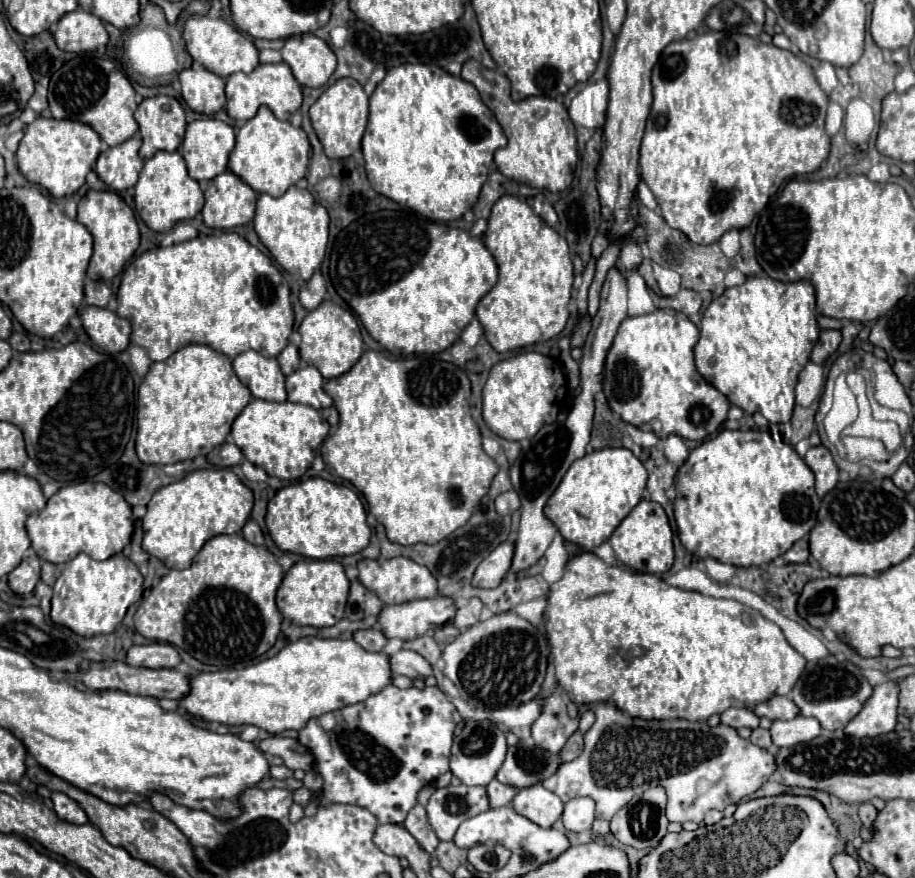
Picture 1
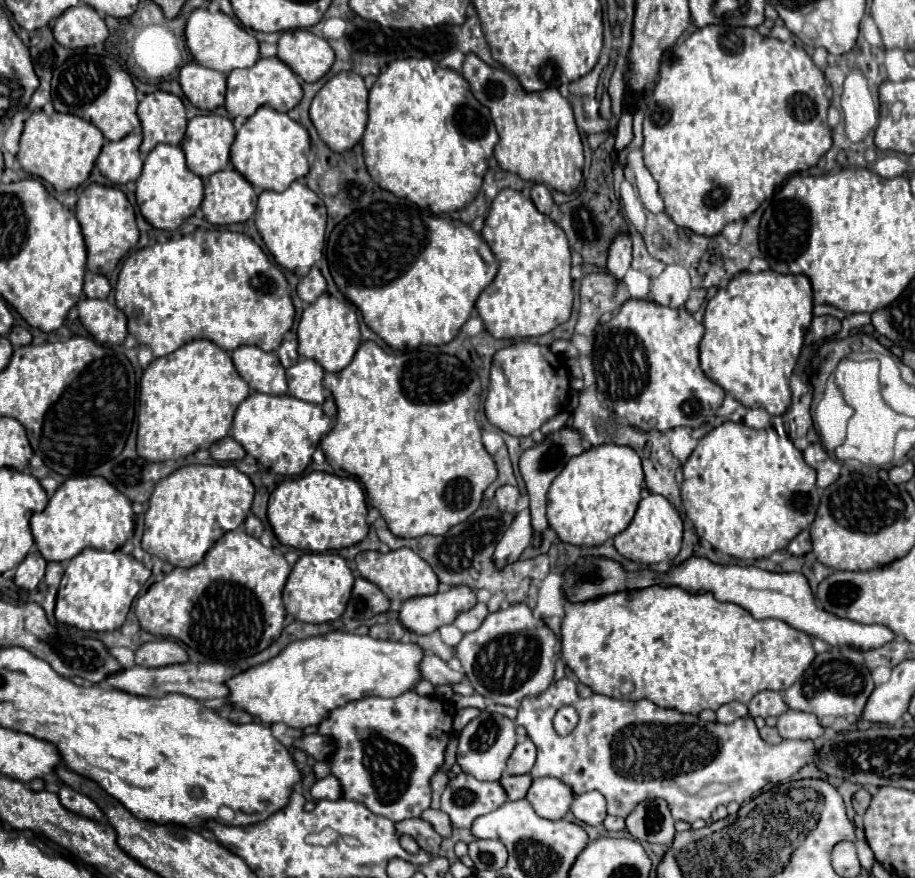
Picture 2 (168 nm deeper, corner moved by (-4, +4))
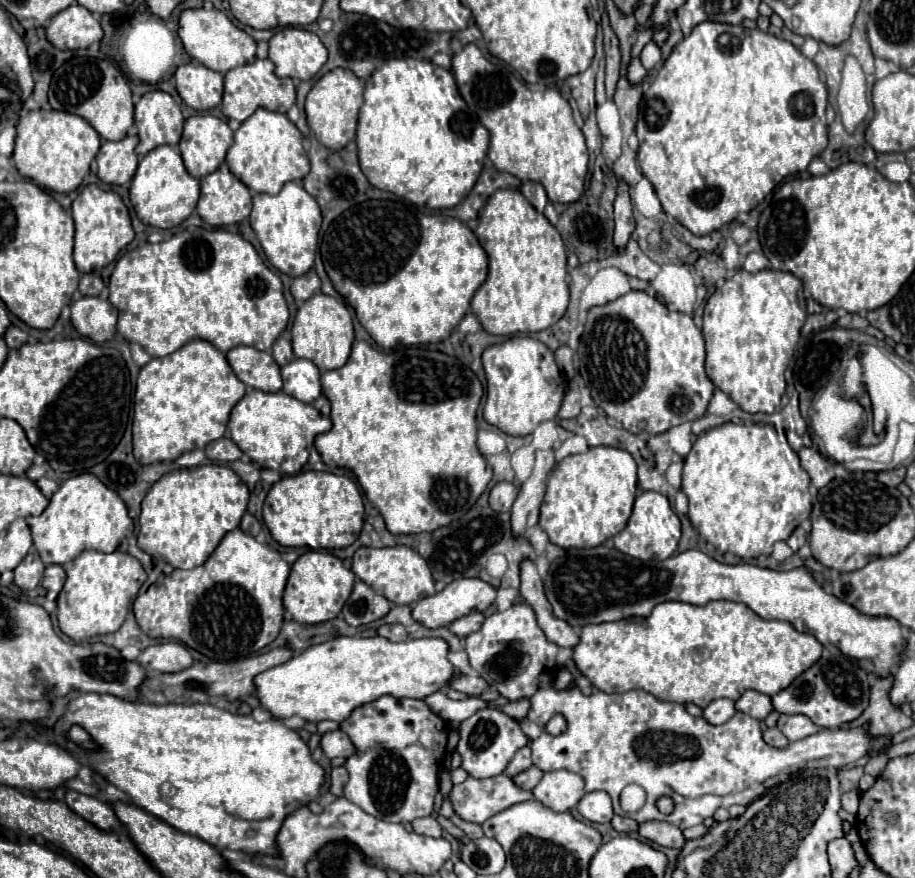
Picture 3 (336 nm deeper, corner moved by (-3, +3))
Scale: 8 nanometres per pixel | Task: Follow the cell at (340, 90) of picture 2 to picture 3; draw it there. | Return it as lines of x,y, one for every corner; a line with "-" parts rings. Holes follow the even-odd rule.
334,68
326,72
306,96
306,118
316,138
330,150
344,148
356,136
358,110
362,106
362,86
352,70

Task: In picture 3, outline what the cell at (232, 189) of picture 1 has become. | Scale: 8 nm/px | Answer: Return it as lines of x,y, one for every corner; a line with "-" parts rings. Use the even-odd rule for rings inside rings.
222,164
216,172
200,178
200,200
196,206
200,218
210,226
238,224
250,216
250,190

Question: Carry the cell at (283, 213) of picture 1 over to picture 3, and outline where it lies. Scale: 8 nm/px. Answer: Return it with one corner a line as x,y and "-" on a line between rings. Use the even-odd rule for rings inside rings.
288,182
276,194
256,194
252,198
254,206
250,212
250,226
256,232
258,242
268,258
268,262
282,274
292,278
302,276
314,266
314,254
318,244
318,230
322,224
322,214
316,200
298,184

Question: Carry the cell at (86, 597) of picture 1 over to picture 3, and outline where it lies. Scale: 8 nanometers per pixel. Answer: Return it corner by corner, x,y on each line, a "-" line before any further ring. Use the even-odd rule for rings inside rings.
84,550
64,568
68,578
62,592
58,594
58,622
60,630
76,642
116,632
122,626
140,586
146,580
142,564
134,556
120,550
110,554
98,550

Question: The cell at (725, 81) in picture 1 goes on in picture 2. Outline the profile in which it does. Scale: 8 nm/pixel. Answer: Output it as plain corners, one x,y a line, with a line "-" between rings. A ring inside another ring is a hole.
707,25
663,51
659,81
647,97
643,157
659,183
671,221
697,235
713,237
727,223
747,219
789,175
817,165
831,147
825,91
823,71
815,67
805,49
793,41
763,37
751,27

